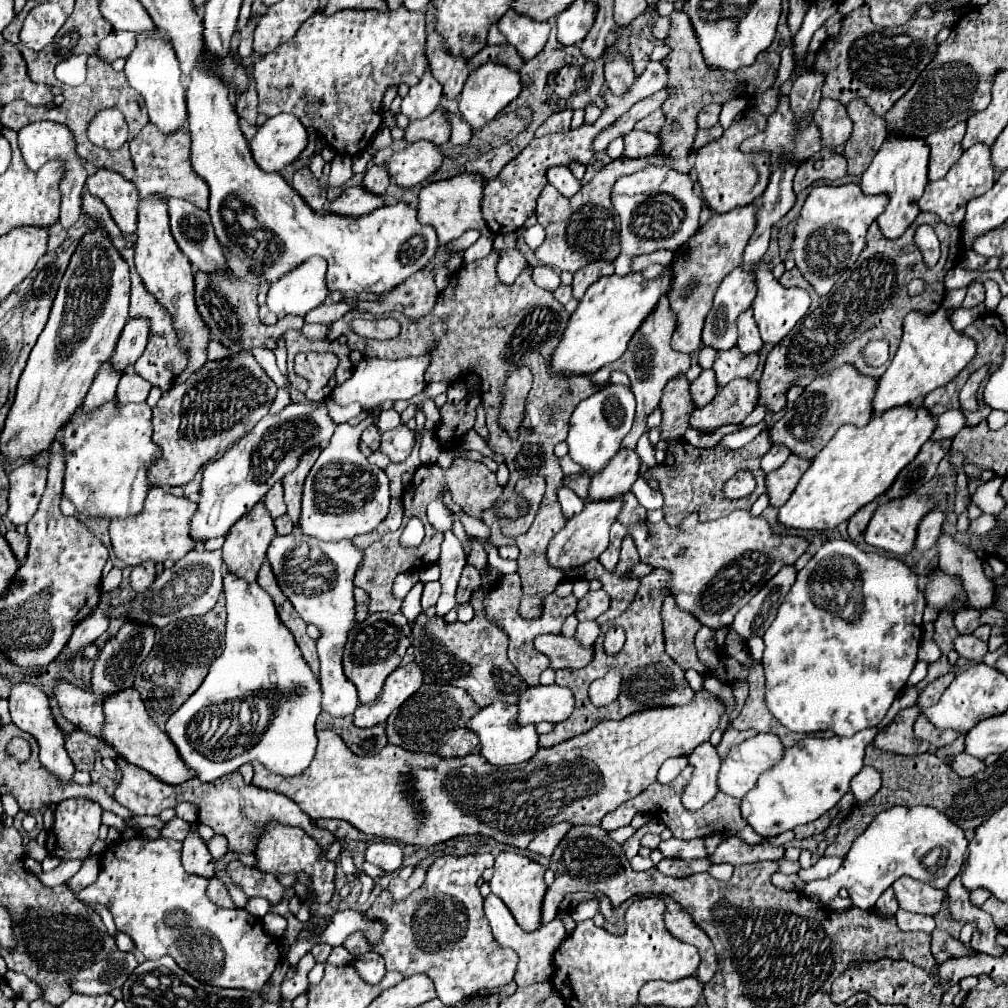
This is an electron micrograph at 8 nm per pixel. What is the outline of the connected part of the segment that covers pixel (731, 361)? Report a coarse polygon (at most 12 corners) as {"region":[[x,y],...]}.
{"region":[[737,347],[717,353],[717,387],[751,377],[759,355],[743,357]]}

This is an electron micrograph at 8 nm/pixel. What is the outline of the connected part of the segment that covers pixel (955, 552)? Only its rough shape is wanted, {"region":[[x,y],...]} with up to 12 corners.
{"region":[[943,533],[939,569],[961,581],[973,609],[987,609],[995,585],[981,561]]}

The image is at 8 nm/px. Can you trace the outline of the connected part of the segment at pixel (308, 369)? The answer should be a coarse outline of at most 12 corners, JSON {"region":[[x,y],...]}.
{"region":[[299,353],[297,377],[309,381],[307,397],[323,401],[335,387],[333,353]]}

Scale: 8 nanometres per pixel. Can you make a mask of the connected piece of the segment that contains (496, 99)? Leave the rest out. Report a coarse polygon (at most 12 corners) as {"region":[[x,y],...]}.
{"region":[[489,61],[469,73],[459,111],[471,129],[521,93],[519,71]]}

